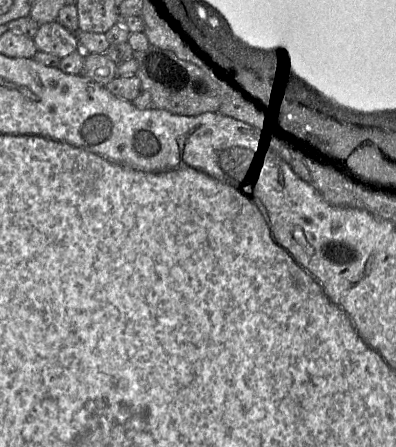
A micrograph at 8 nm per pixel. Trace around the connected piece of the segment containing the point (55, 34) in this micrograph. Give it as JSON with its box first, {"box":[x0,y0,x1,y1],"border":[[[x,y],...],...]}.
{"box":[33,20,80,59],"border":[[[58,20],[40,25],[33,41],[37,51],[53,54],[60,59],[80,49],[75,33]]]}

